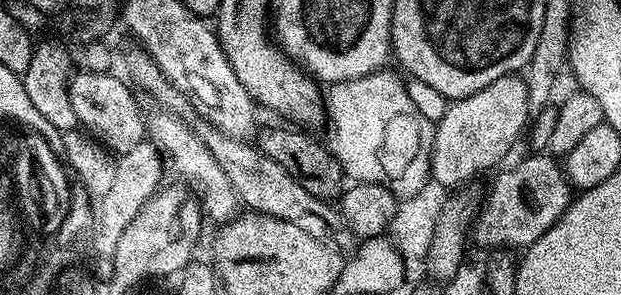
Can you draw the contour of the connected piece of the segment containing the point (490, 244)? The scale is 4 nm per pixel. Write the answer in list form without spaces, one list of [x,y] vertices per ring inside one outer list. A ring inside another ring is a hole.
[[[534,151],[515,169],[503,168],[485,194],[482,208],[474,218],[472,241],[489,251],[525,251],[544,231],[548,231],[564,215],[572,200],[572,186],[566,180],[561,164],[553,156]],[[554,160],[554,161],[553,161]],[[506,169],[506,170],[505,170]],[[507,245],[507,246],[506,246]]]

